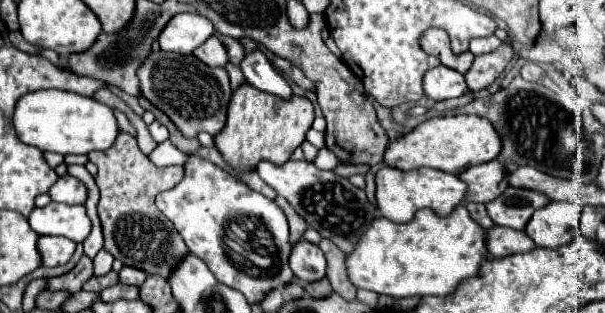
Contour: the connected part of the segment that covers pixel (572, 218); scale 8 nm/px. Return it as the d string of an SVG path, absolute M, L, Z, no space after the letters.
M551 201L547 207L541 207L529 219L525 233L535 241L537 247L557 249L579 233L581 207L565 201Z

